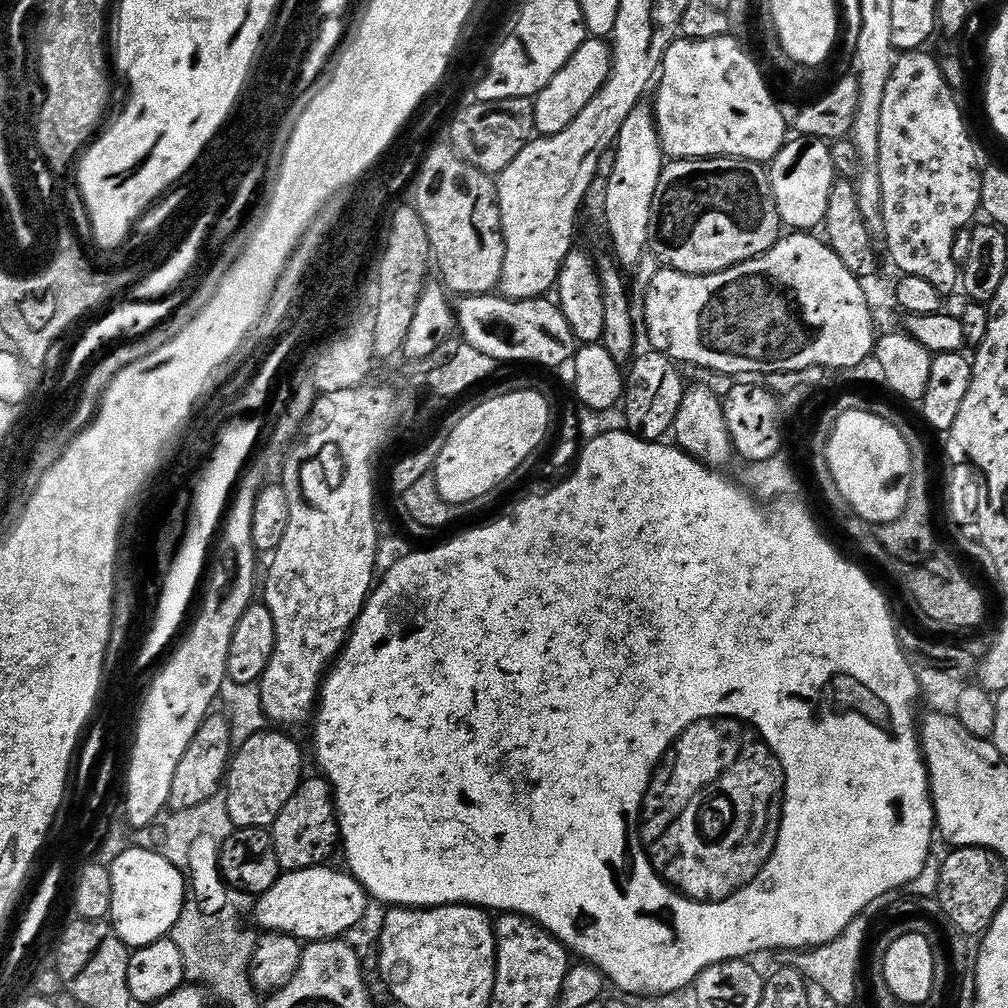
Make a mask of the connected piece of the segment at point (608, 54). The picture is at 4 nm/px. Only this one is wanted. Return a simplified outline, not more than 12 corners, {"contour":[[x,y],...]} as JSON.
{"contour":[[604,38],[584,40],[534,97],[537,133],[566,130],[611,73]]}

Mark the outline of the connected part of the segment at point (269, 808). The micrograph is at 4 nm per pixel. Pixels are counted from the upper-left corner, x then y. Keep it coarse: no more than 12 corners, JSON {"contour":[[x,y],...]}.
{"contour":[[260,732],[233,753],[235,829],[269,829],[302,773],[299,746]]}

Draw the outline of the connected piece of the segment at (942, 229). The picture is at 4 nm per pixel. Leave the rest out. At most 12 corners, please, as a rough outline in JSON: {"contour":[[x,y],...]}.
{"contour":[[937,57],[882,98],[886,256],[957,291],[982,163]]}

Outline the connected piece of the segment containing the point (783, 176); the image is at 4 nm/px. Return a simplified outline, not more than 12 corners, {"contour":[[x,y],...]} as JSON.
{"contour":[[789,139],[770,164],[780,223],[816,230],[837,180],[831,147]]}

